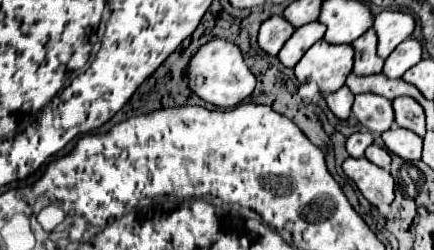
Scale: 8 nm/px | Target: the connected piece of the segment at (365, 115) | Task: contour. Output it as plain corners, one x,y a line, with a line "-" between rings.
374,93
356,95
352,113
358,119
358,123
362,123
364,127
368,127
374,133
384,133
394,123
392,103
380,95
374,95

